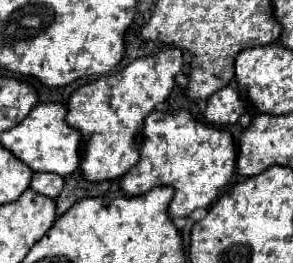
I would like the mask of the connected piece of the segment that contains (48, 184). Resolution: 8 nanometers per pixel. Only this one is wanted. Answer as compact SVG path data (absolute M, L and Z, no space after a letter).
M37 172L33 178L31 178L31 190L43 194L43 196L49 196L49 198L57 198L61 188L63 188L63 178L57 176L57 174L45 174L45 172Z

